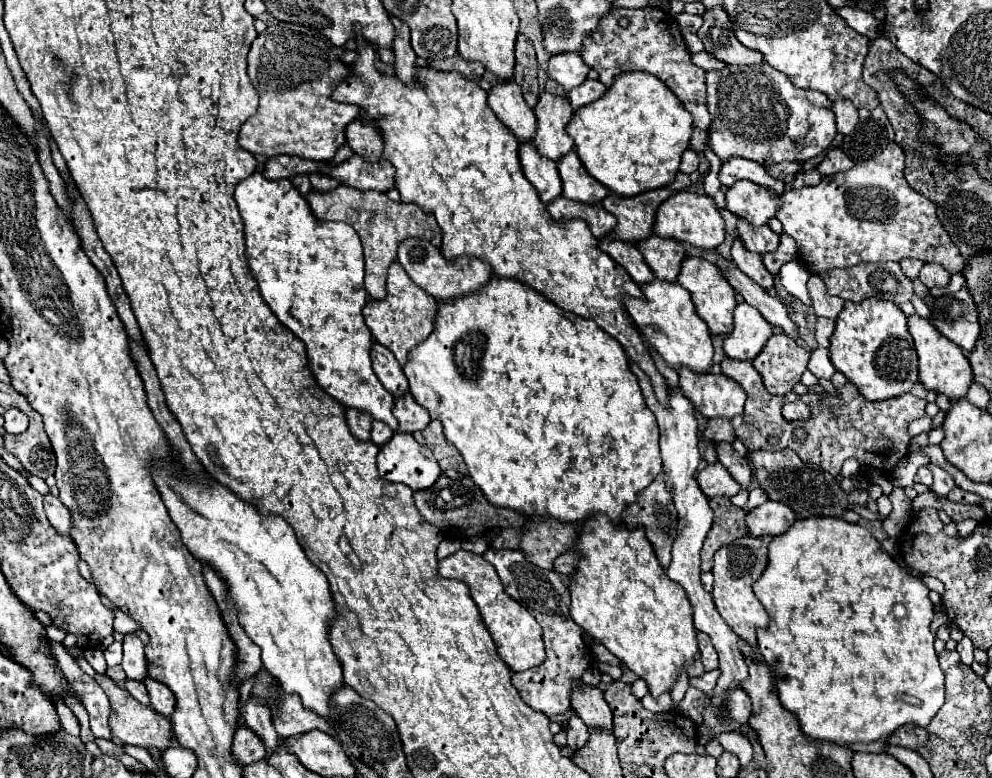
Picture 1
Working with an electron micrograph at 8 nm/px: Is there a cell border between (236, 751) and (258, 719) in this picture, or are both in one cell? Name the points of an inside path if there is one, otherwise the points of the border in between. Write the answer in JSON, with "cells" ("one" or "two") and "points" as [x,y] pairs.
{"cells":"two","points":[[245,725],[247,728],[255,731],[255,734],[258,734],[259,738],[262,739],[263,746],[266,747],[264,759]]}

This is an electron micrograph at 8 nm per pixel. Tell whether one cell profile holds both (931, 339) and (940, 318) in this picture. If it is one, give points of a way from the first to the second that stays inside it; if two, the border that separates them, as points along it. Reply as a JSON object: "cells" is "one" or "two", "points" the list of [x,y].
{"cells":"two","points":[[928,318],[931,324],[945,338],[954,342],[967,354]]}

